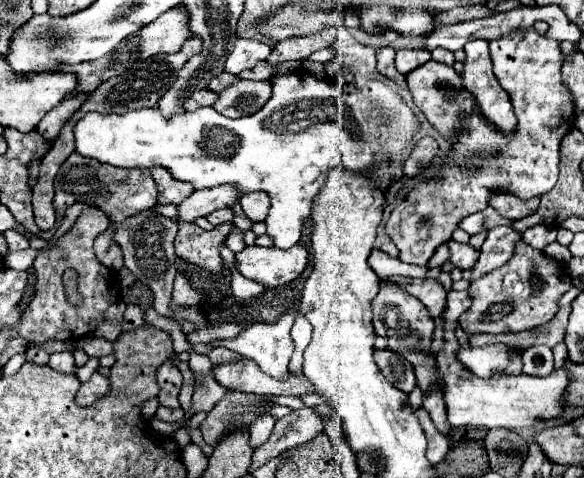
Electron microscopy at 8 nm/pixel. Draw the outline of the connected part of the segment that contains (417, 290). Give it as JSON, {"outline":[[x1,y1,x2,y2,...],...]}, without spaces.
{"outline":[[392,277,386,279,386,283,396,285,404,293,416,297,424,307,428,309,430,317,436,319,444,311,444,299,446,299,446,289,436,281,436,279,404,279,404,277]]}

